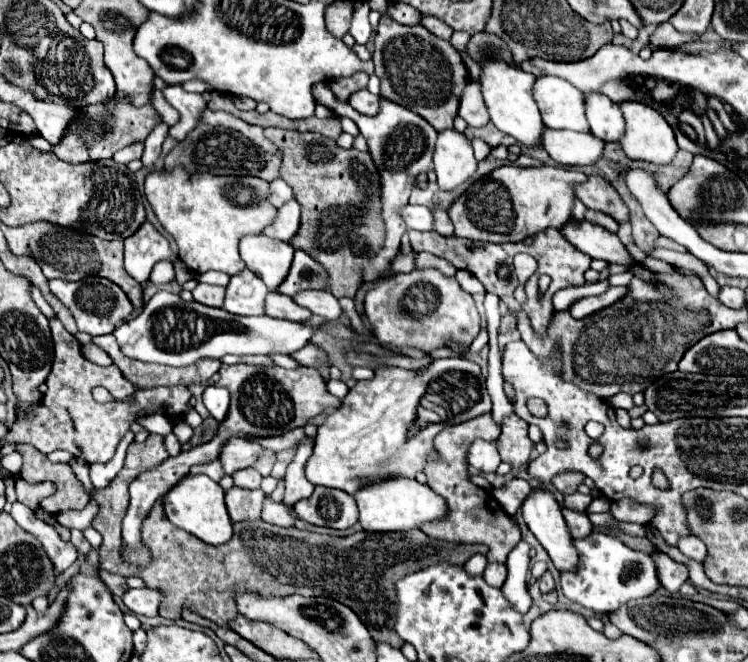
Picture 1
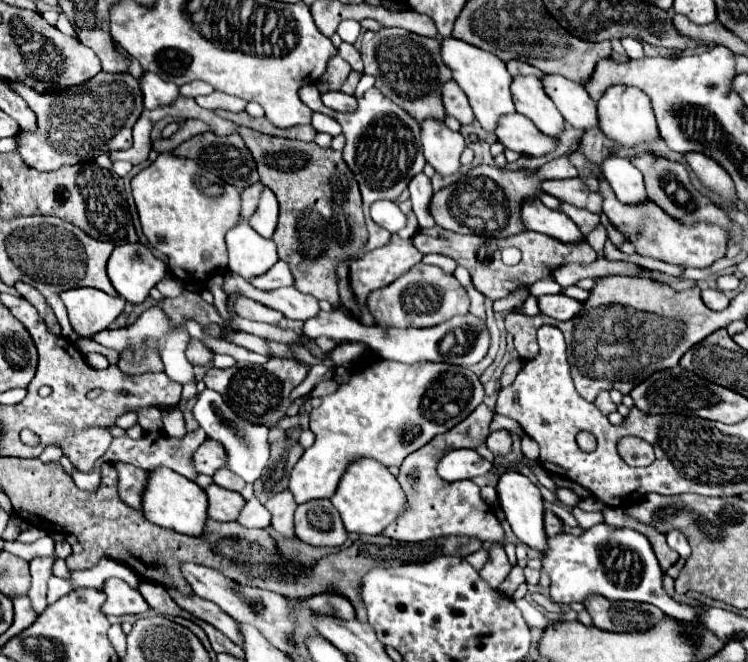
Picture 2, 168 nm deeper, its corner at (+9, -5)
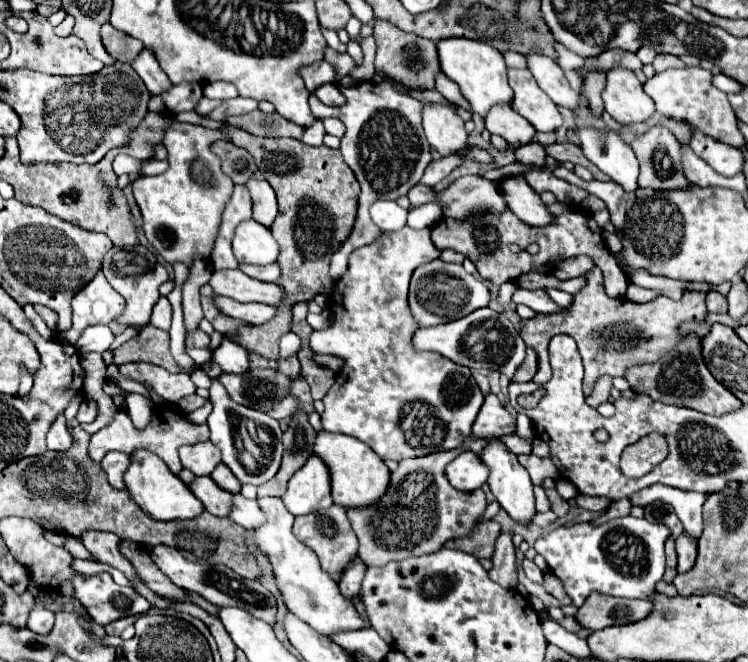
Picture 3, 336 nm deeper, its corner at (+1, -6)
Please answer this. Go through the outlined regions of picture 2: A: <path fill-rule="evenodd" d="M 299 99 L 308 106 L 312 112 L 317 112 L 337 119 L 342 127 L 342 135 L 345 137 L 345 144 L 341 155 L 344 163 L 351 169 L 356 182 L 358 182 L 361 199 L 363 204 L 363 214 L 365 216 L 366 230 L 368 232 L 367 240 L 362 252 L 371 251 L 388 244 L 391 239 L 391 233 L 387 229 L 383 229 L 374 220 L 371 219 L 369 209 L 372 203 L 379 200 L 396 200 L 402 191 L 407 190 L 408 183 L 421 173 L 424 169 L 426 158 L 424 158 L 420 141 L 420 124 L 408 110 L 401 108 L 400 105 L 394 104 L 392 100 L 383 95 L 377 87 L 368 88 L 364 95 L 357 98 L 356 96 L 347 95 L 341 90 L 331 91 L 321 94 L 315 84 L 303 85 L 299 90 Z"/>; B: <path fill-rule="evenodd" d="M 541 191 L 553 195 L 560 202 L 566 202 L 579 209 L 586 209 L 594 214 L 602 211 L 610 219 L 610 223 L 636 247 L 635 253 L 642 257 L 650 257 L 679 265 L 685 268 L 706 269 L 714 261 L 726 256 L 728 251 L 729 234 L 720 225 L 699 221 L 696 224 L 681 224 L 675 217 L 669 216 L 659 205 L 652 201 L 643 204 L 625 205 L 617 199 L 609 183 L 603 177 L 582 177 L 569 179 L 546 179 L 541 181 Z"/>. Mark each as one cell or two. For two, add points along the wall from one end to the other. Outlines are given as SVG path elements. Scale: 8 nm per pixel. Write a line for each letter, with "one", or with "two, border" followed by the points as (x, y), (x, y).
A: two, border (321, 94), (320, 98), (327, 106), (339, 111), (355, 109), (357, 98)
B: two, border (581, 179), (581, 182), (589, 190), (596, 192), (601, 197), (602, 210)

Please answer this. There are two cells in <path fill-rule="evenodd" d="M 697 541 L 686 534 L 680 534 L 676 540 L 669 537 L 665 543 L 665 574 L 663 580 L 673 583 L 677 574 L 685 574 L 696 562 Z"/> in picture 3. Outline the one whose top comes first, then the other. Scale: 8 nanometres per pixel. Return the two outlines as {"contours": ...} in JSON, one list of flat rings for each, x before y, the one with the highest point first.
{"contours":[[[682,533,675,540,675,548,677,552,677,574,685,574,692,569,696,562,697,541]],[[669,537,665,543,665,574,663,580,667,583,673,583,677,575,677,552,675,548,675,539]]]}

